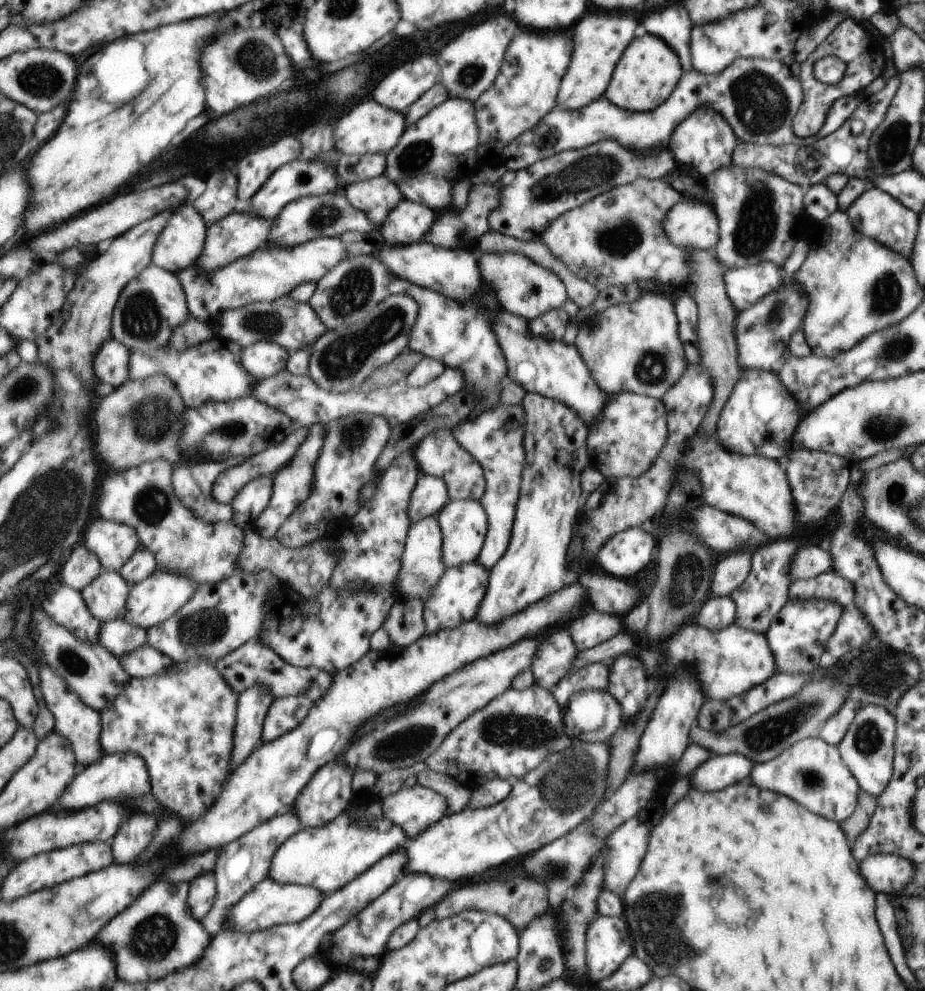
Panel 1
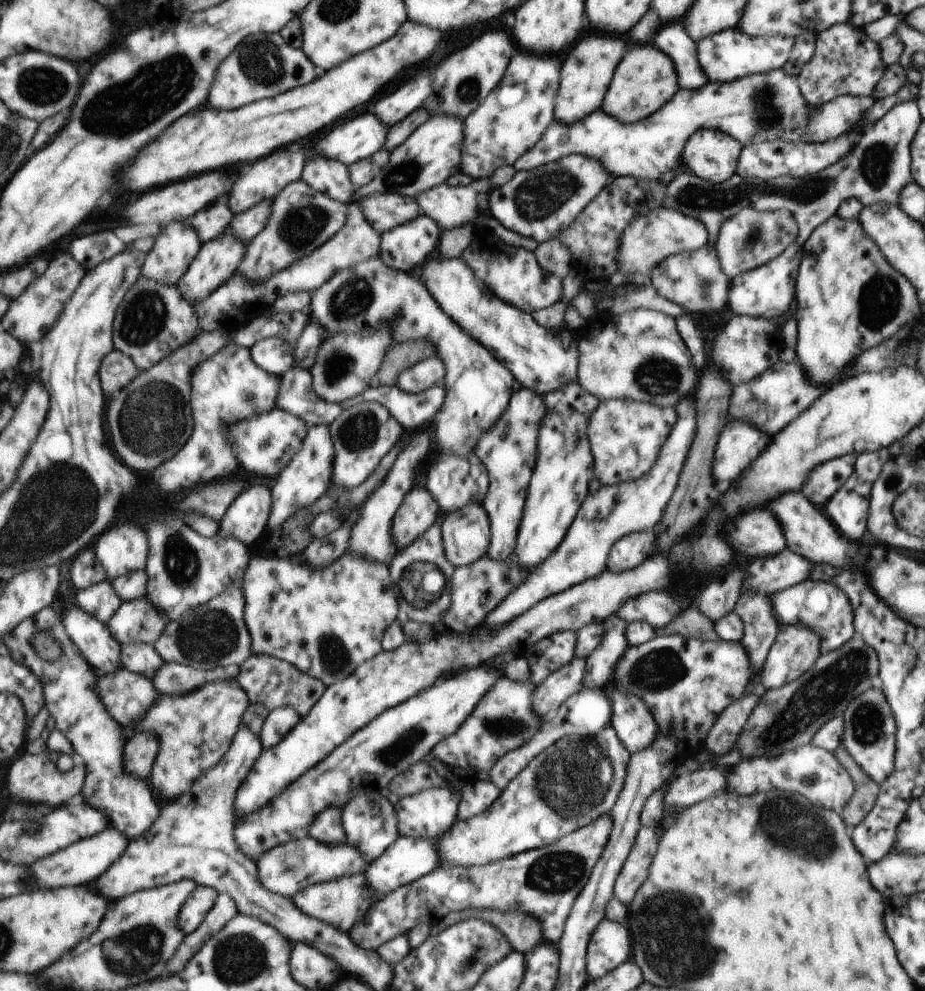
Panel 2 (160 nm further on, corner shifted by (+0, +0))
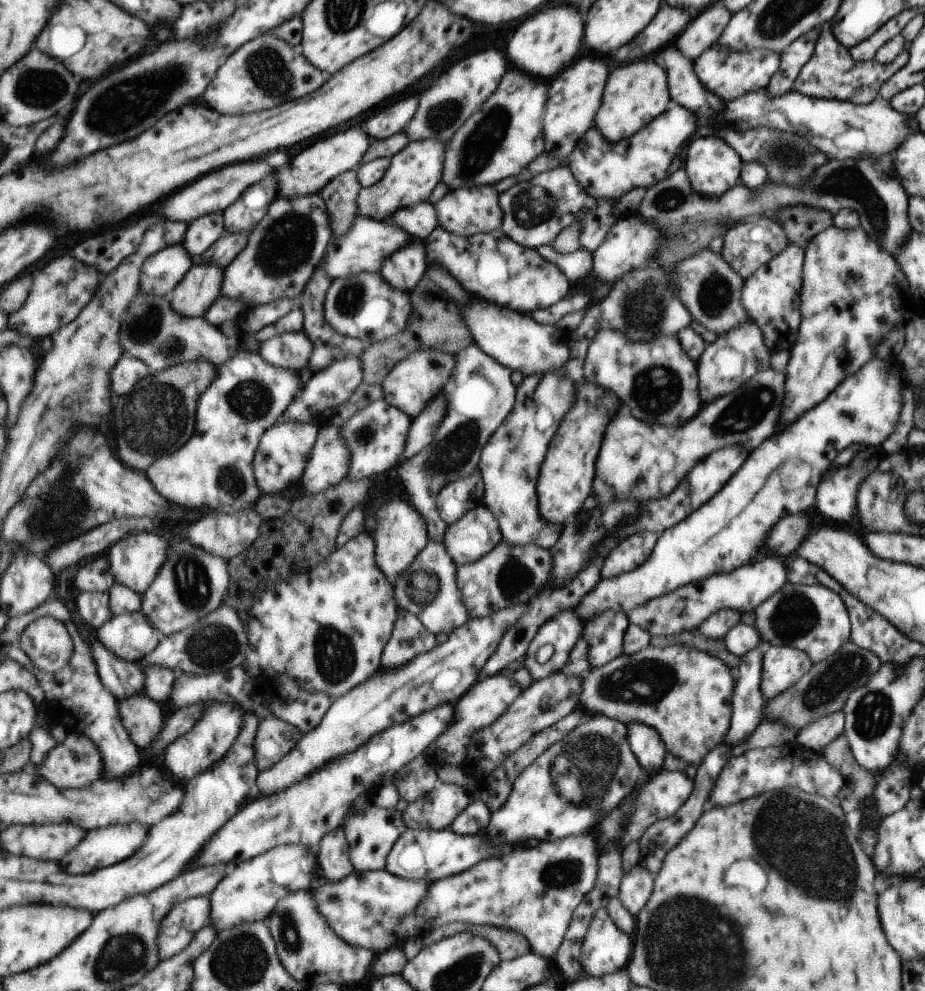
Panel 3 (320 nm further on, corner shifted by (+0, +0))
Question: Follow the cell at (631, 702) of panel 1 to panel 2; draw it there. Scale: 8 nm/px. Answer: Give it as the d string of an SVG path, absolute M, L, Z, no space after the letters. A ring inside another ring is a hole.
M608 690L611 700L610 726L629 752L647 748L657 735L657 724L643 700L621 690Z

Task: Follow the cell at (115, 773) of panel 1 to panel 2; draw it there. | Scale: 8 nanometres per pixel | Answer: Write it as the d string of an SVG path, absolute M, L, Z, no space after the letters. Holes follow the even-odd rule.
M141 732L129 740L129 748L125 746L123 766L129 766L131 774L139 778L147 778L159 754L159 736L153 732Z

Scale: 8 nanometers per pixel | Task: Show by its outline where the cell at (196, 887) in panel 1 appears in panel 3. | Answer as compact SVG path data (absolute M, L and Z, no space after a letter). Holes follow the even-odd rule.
M193 897L177 905L164 919L158 936L160 960L166 961L188 948L196 934L212 924L212 901Z

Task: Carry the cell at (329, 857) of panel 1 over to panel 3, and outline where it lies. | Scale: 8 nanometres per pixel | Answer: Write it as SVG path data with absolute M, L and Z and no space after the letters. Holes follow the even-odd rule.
M301 845L273 848L271 852L261 854L251 862L239 864L237 870L233 870L233 874L229 874L229 878L220 882L210 894L212 924L221 932L236 929L246 923L267 921L281 899L288 897L293 891L311 889L312 882L317 877L323 877L317 852Z

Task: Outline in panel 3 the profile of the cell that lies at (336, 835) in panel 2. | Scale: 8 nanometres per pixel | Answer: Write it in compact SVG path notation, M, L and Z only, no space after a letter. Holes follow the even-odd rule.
M343 827L323 837L317 854L325 881L329 883L344 881L354 873L350 846Z

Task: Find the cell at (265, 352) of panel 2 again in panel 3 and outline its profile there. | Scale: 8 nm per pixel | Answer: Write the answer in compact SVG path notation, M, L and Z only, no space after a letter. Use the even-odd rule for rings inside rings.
M303 330L296 333L283 333L262 343L259 354L270 363L287 370L309 367L309 360L314 351L314 342Z

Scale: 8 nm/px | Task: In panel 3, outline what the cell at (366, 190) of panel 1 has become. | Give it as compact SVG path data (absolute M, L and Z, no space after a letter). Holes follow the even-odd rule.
M428 201L396 211L387 222L397 225L413 238L427 237L439 226L435 206Z

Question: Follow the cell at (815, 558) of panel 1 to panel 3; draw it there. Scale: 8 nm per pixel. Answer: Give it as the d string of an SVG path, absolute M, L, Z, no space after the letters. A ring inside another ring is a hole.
M780 557L761 558L757 562L748 562L728 573L714 574L703 581L689 583L667 594L652 598L641 606L629 611L629 623L640 626L650 636L671 637L686 631L698 629L710 615L729 609L738 612L753 612L767 597L787 582L786 569Z

